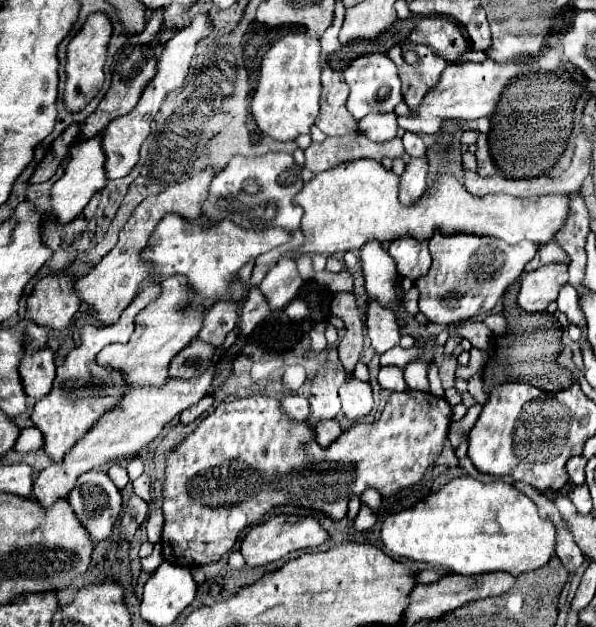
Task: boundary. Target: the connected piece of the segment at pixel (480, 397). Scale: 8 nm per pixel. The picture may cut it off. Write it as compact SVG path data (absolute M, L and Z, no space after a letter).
M479 378L469 380L468 392L472 395L477 403L483 405L487 400L487 395L483 391L483 381Z

